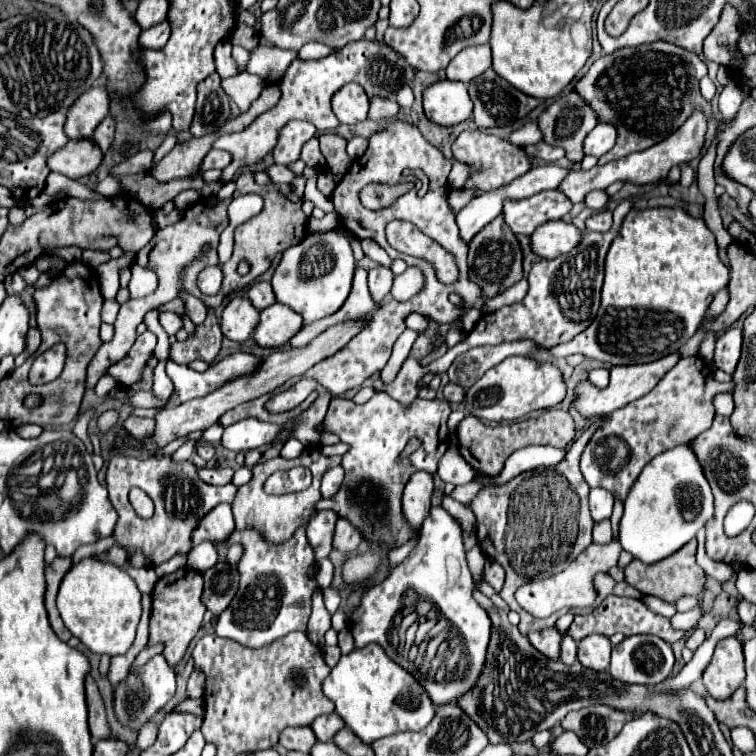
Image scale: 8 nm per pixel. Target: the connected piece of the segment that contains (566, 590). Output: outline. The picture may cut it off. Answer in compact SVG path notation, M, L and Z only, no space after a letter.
M612 540L610 544L592 544L586 552L582 552L582 556L578 556L560 574L554 574L554 576L550 576L546 580L528 582L528 584L520 586L516 590L516 600L534 618L548 618L550 614L554 614L558 610L590 606L594 602L594 598L596 598L596 592L594 592L594 586L592 586L592 578L598 572L608 572L610 568L614 568L618 564L620 552L622 552L622 548L620 548L620 544L616 540Z

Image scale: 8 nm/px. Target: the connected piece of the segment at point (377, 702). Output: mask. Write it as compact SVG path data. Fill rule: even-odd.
M368 644L366 648L356 648L342 656L332 668L330 676L324 680L324 694L336 704L336 712L346 722L346 726L354 730L354 734L366 744L404 730L418 732L426 728L436 714L436 704L430 700L422 684L410 672L390 660L378 644ZM410 692L414 702L418 698L418 706L402 704L408 700Z

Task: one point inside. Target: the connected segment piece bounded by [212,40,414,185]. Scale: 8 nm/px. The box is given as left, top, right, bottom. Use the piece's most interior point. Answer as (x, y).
(307, 88)

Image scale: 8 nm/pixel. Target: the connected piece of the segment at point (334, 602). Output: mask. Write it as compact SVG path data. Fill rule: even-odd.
M330 586L330 588L322 590L322 594L324 594L324 604L326 604L328 612L330 612L330 614L334 614L334 612L340 608L340 602L342 602L342 598L340 598L338 590Z

